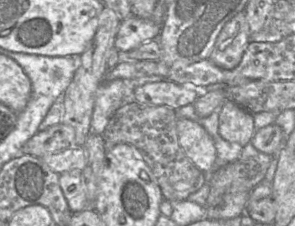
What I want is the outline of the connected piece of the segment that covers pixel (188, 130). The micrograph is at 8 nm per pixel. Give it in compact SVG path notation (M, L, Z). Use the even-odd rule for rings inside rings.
M178 118L178 138L181 147L193 164L206 174L214 173L216 148L212 137L198 123Z

